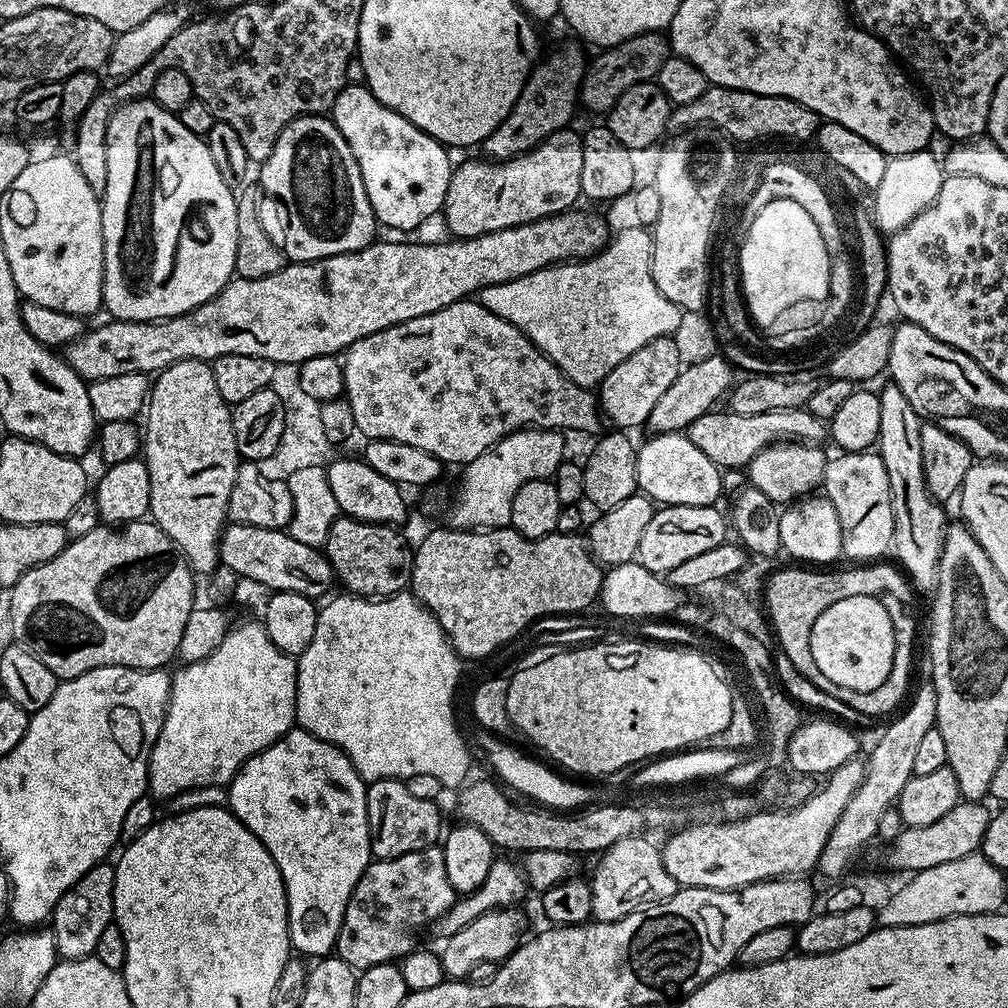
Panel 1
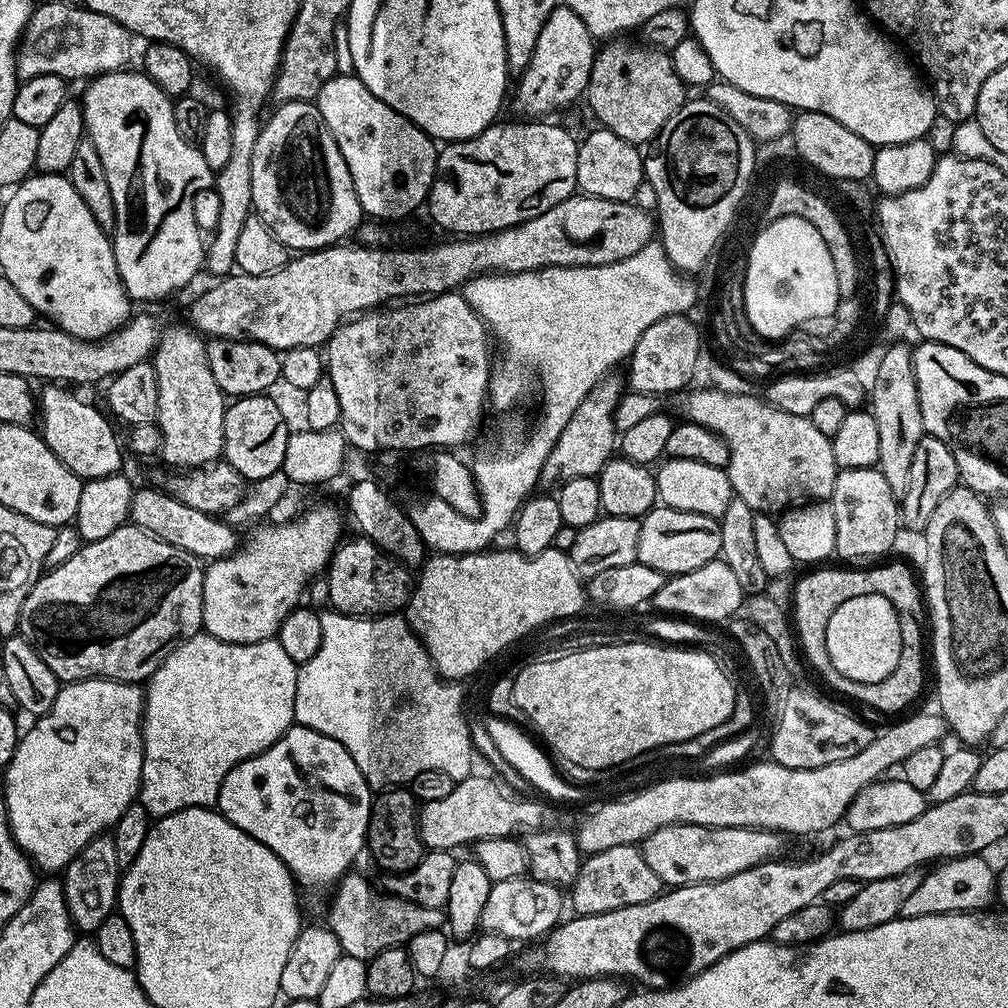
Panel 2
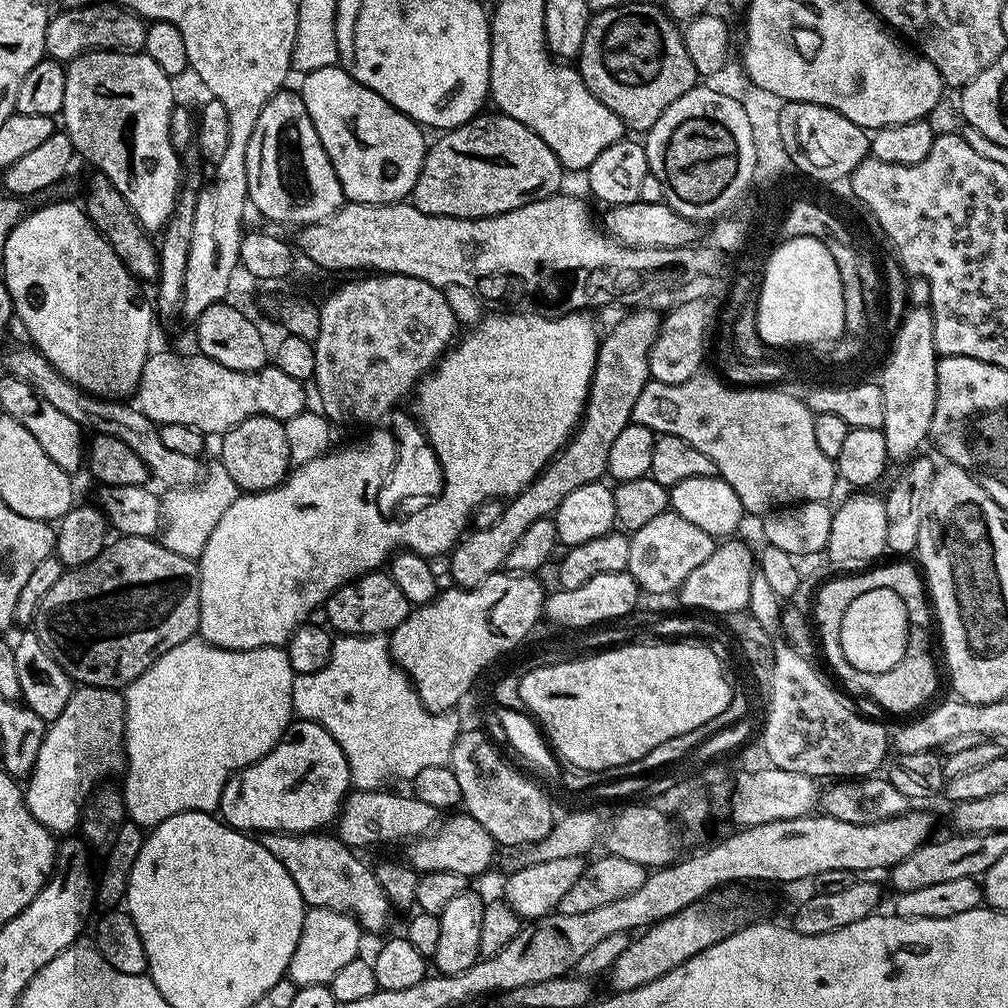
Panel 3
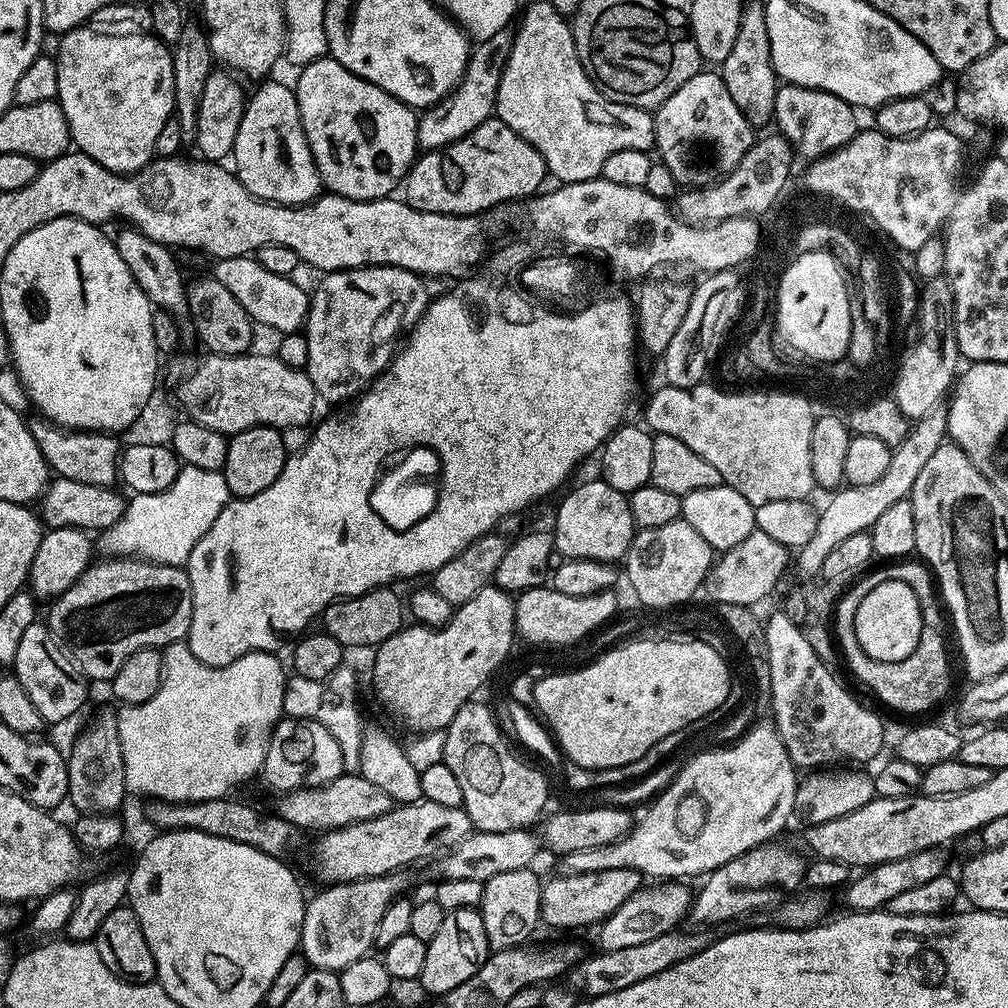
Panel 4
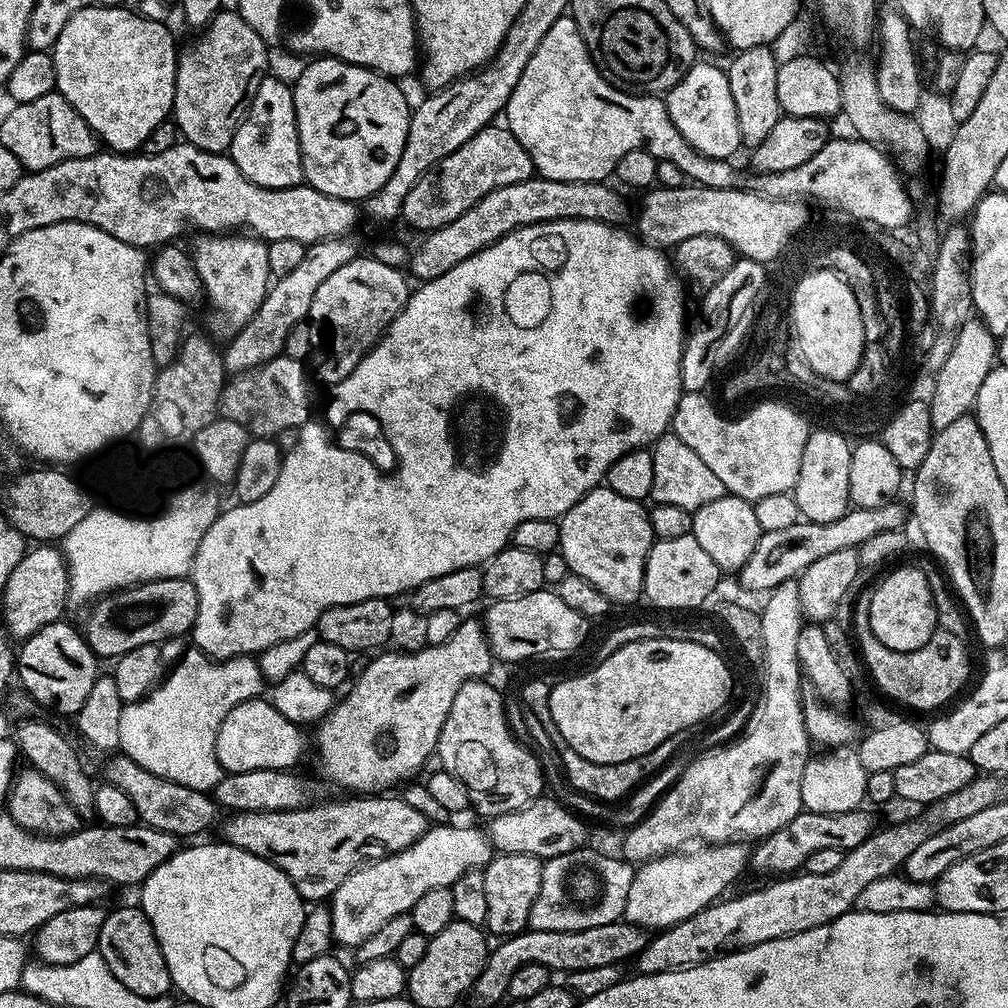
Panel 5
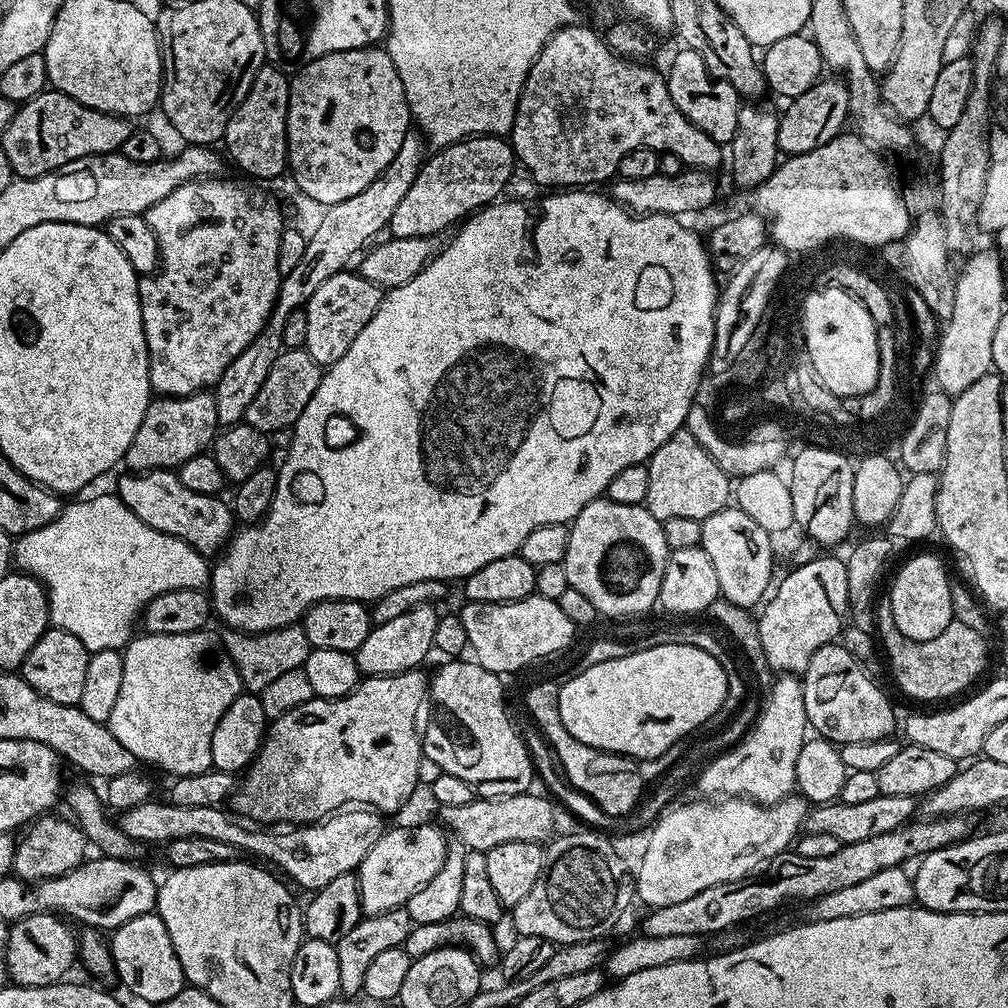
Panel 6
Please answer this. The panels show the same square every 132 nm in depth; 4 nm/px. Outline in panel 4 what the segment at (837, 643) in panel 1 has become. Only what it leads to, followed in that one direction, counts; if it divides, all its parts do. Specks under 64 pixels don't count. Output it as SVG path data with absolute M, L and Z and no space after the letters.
M904 580L886 581L874 587L863 599L854 620L854 634L858 634L858 642L870 658L880 663L901 662L902 658L910 658L910 654L919 648L926 621L920 600L912 588L913 585Z

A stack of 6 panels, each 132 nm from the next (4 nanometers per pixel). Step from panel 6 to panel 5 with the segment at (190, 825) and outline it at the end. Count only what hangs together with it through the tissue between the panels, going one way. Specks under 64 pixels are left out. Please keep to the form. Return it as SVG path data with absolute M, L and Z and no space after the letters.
M360 794L357 795L355 798L348 798L352 800L336 800L333 804L319 804L319 802L313 803L311 806L306 808L295 808L294 810L274 810L273 812L234 812L228 815L225 815L225 820L223 817L222 823L219 825L218 833L220 832L219 839L223 841L223 843L229 844L230 846L238 846L238 850L246 850L250 854L254 854L258 858L262 858L266 862L270 862L274 866L278 866L278 870L282 870L282 874L286 874L290 879L292 879L292 885L298 890L298 894L302 897L303 900L306 902L324 902L331 897L333 892L338 890L338 886L345 880L351 872L355 872L357 868L363 868L365 864L373 861L373 860L381 860L384 856L389 856L390 854L398 854L402 850L406 850L406 846L410 846L414 842L418 842L418 838L422 838L422 834L428 831L430 827L430 821L424 817L424 812L420 808L415 808L414 805L411 804L408 800L403 800L400 796L392 796L396 794Z

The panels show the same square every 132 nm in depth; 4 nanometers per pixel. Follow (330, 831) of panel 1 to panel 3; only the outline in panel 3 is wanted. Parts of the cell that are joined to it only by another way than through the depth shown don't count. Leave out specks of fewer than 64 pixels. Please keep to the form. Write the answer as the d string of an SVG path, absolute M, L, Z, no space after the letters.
M297 719L262 759L232 773L222 790L218 816L224 823L245 834L315 832L327 829L339 817L344 798L351 788L352 775L338 742L334 742L322 726Z

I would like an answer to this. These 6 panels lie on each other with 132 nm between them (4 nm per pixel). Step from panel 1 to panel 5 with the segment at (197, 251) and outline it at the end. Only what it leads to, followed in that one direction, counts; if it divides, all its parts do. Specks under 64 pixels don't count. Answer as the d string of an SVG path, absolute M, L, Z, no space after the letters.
M107 6L78 10L78 14L74 14L70 18L70 22L66 22L66 26L62 26L62 34L58 34L55 44L50 49L56 71L56 91L66 98L66 102L70 102L70 106L74 106L74 110L78 110L78 114L82 114L82 118L88 123L90 130L95 132L97 141L105 149L117 154L132 154L143 149L150 130L154 130L154 126L169 119L174 102L174 86L176 85L178 47L176 48L176 40L172 37L171 30L167 28L169 25L159 20L148 20L135 11L132 12L127 12L124 8L107 8Z

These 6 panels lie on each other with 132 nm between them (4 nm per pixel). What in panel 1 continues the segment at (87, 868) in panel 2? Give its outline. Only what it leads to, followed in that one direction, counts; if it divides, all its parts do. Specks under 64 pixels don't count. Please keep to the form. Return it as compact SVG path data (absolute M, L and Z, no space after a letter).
M101 862L94 865L90 870L86 870L86 874L82 874L82 878L78 878L78 882L74 882L74 886L62 894L62 898L56 904L50 917L50 927L56 939L56 951L63 959L81 960L84 956L95 953L102 930L106 930L106 926L113 923L112 907L114 906L115 877L115 867L111 863Z

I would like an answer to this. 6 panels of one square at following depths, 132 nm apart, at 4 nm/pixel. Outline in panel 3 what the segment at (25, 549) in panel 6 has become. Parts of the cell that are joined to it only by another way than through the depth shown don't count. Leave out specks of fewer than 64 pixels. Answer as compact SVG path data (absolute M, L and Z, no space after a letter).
M218 462L207 465L201 475L200 483L190 488L169 488L162 496L162 543L164 547L174 550L174 554L182 554L186 558L196 560L202 554L210 534L214 534L214 526L218 526L218 518L234 506L241 495L240 487L230 478L226 466Z

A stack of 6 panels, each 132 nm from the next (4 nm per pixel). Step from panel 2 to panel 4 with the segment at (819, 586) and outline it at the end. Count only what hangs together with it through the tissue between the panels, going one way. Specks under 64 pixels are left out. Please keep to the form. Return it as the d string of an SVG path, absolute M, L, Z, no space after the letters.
M852 600L844 604L844 608L834 609L834 639L838 645L839 655L843 663L848 663L850 671L856 675L856 680L868 692L873 692L882 703L896 712L928 712L948 692L952 684L952 664L948 661L948 648L944 645L944 636L932 626L925 627L920 636L920 646L910 654L910 658L902 658L900 662L882 662L884 672L880 676L888 676L888 680L868 680L872 672L872 664L868 664L866 650L858 642L858 634L854 634L854 620L852 616L844 616L844 612L852 612Z

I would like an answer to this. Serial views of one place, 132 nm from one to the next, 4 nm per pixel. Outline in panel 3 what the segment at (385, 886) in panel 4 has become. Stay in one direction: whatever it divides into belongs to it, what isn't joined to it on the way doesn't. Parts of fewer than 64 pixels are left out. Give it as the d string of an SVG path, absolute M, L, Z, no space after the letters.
M308 908L304 913L304 925L298 938L298 946L288 963L287 979L297 988L315 984L331 985L334 974L338 974L338 970L346 966L346 962L361 955L360 936L362 937L362 929L356 917L329 908Z

